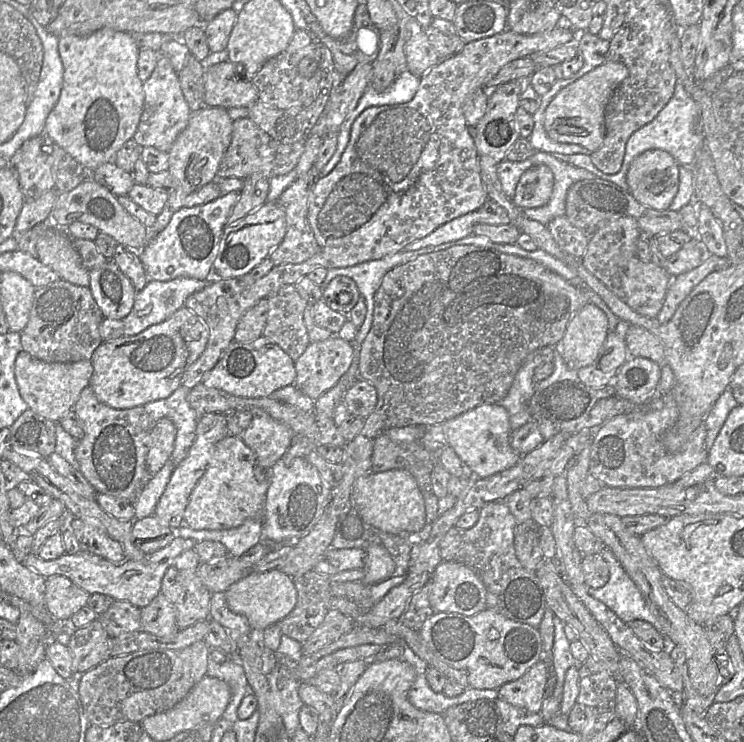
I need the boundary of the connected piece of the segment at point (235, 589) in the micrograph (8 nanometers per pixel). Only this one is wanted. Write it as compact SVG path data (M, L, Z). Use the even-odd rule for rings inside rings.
M278 569L266 572L251 571L239 581L232 584L225 592L228 607L233 612L247 618L252 631L260 633L268 626L277 623L294 608L297 590L292 577Z

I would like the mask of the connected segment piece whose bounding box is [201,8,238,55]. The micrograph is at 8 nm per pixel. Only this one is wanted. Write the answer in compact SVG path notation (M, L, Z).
M229 8L219 13L206 24L201 24L208 47L213 55L224 55L226 53L228 40L237 19L237 13L236 8Z

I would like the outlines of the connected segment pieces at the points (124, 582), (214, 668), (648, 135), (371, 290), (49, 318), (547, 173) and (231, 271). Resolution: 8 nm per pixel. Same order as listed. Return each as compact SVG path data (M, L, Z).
M174 537L173 540L164 548L145 556L142 561L125 559L121 563L113 563L98 555L79 551L76 554L64 553L55 560L43 560L38 555L30 553L20 556L22 563L35 571L45 579L53 575L61 575L74 584L91 594L103 594L113 600L127 601L133 606L141 609L160 593L163 576L173 560L181 553L192 550L196 542L192 539Z
M209 655L206 676L221 679L229 685L231 698L221 718L232 723L236 722L241 700L246 694L250 693L249 684L239 660L228 658L224 663L218 664Z
M681 81L676 83L673 96L656 118L641 129L637 130L628 139L620 170L613 175L603 173L603 179L616 184L624 191L628 191L627 172L631 162L643 152L655 149L668 152L677 161L679 166L685 167L691 167L693 165L698 150L706 149L705 137L701 130L699 120L698 104L686 91Z
M428 247L416 251L399 251L393 255L386 256L379 260L364 262L352 267L339 269L330 269L327 271L326 278L320 286L322 291L336 277L345 276L351 278L357 285L361 298L365 301L367 312L366 317L358 329L355 341L353 341L353 362L343 376L345 390L348 390L358 377L359 354L363 341L372 325L374 297L379 289L384 276L397 266L405 264L411 260L418 258L421 255L428 254Z
M60 279L35 290L28 323L20 332L22 350L48 363L90 360L95 349L103 342L99 333L103 319L89 287Z
M546 165L525 171L516 186L513 203L520 209L531 209L546 205L551 197L554 176Z
M278 201L267 202L254 212L246 216L237 224L226 226L220 242L218 255L214 261L214 273L221 279L240 279L260 263L269 257L271 251L275 249L284 239L287 230L286 215L284 209L278 204Z

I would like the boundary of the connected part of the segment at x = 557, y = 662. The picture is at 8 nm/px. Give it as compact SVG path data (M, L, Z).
M554 616L554 643L552 649L553 655L553 672L555 675L555 687L553 688L553 696L562 700L562 688L564 684L565 674L572 666L579 666L570 652L570 641L567 639L564 626L565 622Z

